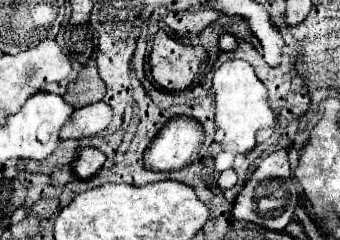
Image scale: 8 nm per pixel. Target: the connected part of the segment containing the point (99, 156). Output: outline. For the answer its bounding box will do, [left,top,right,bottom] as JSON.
[74,148,106,180]

